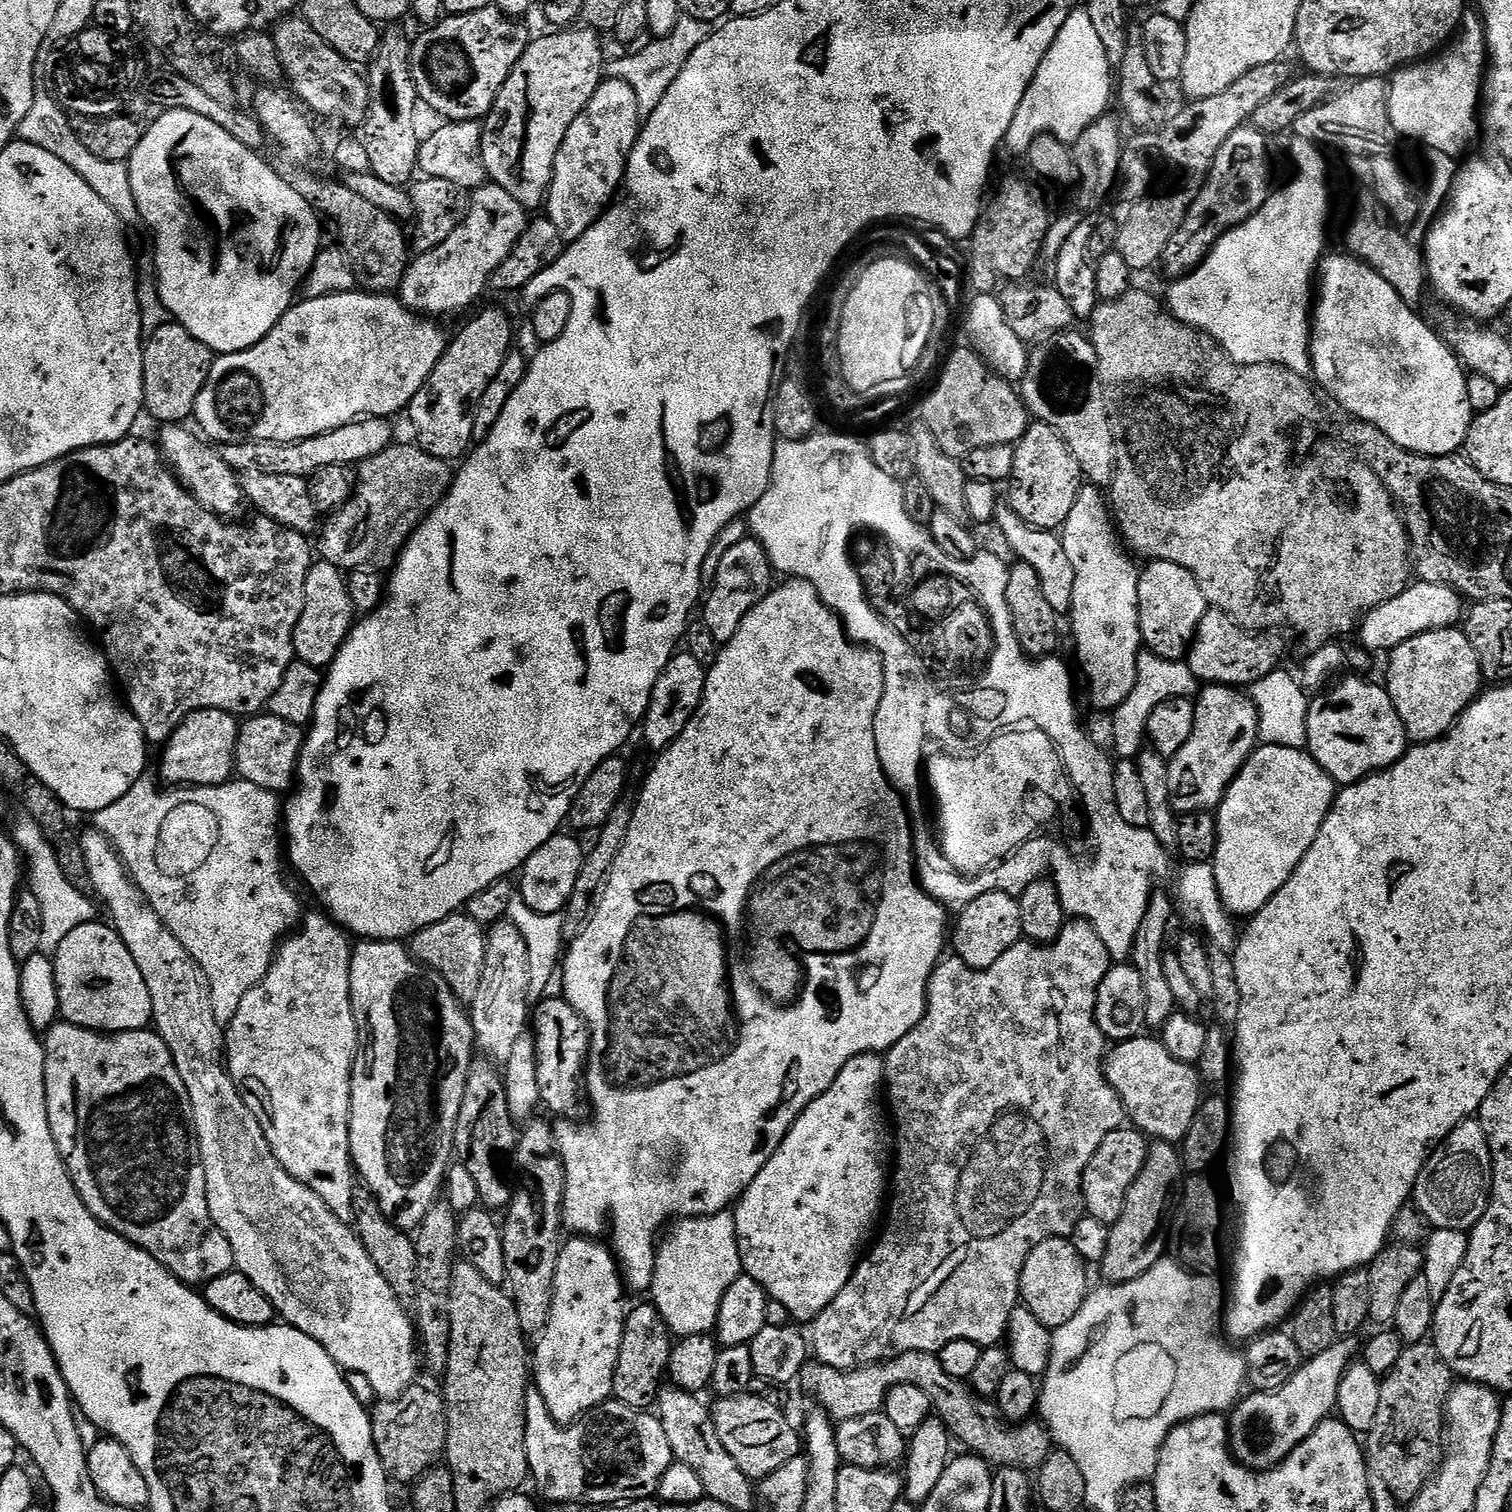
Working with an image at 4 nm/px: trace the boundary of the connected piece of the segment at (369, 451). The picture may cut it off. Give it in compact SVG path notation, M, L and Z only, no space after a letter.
M379 416L357 418L351 420L346 426L338 426L338 430L323 432L309 440L295 440L292 444L274 440L242 440L223 445L219 453L223 460L240 474L255 470L308 478L313 472L322 470L322 466L339 464L359 466L365 460L374 458L374 454L382 454L382 450L386 450L394 443L392 423L391 419Z

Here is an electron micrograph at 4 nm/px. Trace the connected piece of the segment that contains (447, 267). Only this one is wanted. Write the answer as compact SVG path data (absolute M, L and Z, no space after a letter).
M485 182L470 197L467 216L450 238L428 252L419 253L409 263L402 299L409 308L421 314L441 318L466 311L483 294L484 288L486 292L494 270L502 266L528 226L529 213L509 192L502 190L502 186Z

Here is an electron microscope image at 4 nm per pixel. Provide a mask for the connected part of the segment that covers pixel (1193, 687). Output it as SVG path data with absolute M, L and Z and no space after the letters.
M1141 651L1138 664L1138 678L1134 690L1125 702L1113 709L1112 736L1114 750L1119 759L1137 759L1147 741L1149 716L1162 702L1176 696L1194 696L1199 693L1200 681L1190 670L1187 661L1163 659L1155 653Z

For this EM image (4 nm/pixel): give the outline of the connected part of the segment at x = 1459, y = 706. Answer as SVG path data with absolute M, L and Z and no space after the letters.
M1459 627L1423 632L1390 653L1386 687L1408 731L1409 741L1426 744L1445 736L1474 703L1486 677L1467 631Z

